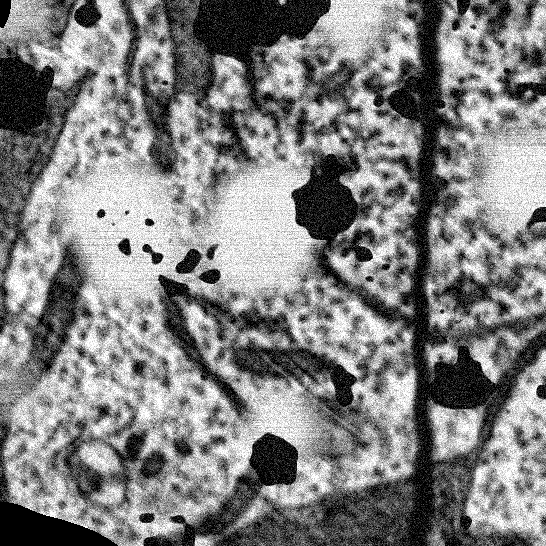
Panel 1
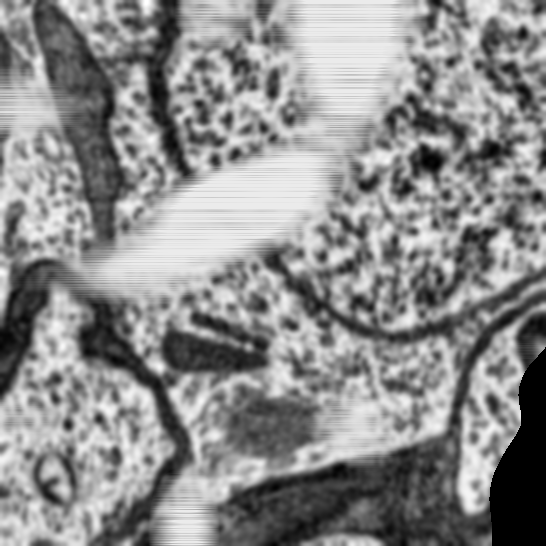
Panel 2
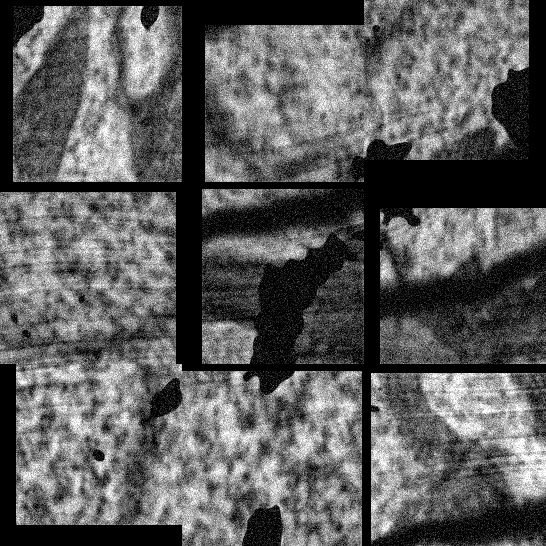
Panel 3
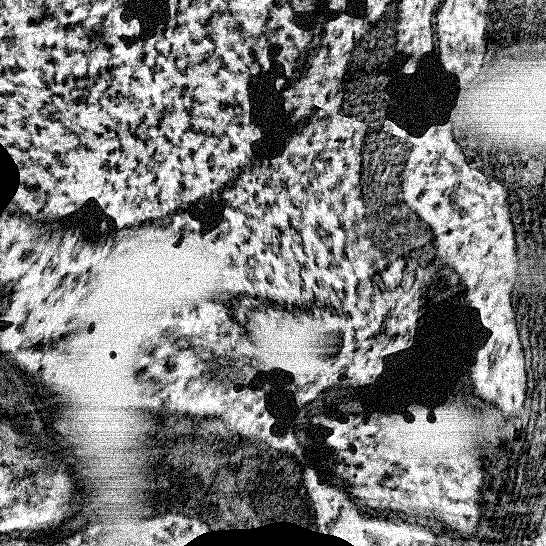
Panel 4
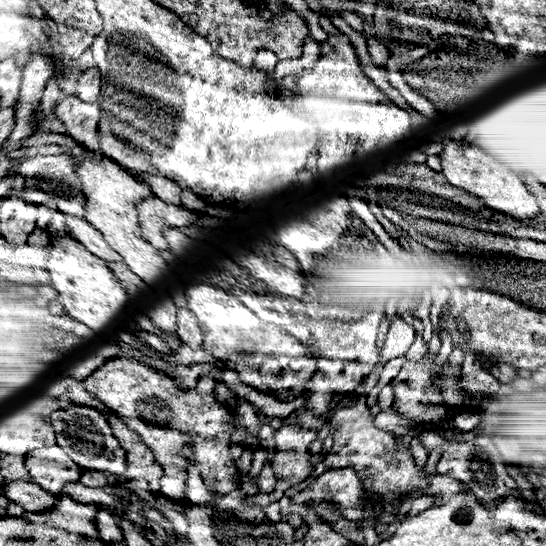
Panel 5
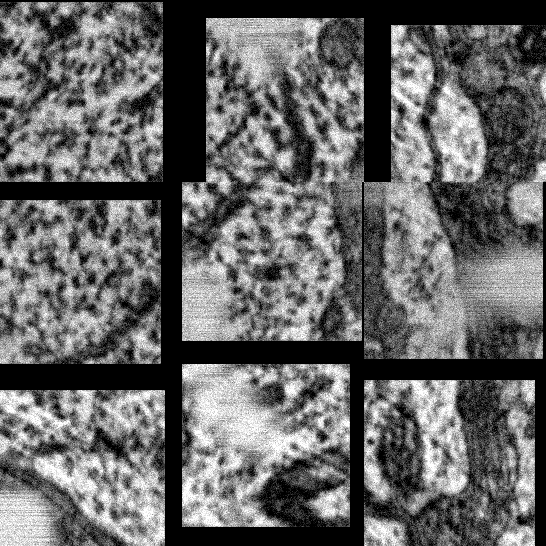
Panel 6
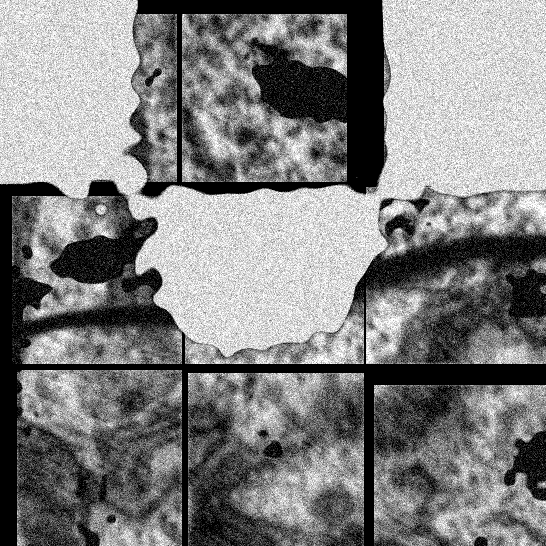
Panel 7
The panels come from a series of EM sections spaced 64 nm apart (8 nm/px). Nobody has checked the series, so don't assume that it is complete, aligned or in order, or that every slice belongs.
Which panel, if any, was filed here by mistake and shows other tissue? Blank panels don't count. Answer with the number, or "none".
5

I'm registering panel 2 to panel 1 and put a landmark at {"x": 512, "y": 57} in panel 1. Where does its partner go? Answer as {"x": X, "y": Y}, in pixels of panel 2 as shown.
{"x": 445, "y": 54}

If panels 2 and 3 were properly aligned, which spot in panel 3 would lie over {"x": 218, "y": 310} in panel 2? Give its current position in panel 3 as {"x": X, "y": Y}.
{"x": 434, "y": 137}

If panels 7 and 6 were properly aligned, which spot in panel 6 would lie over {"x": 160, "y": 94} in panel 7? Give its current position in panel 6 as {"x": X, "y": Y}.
{"x": 321, "y": 150}

